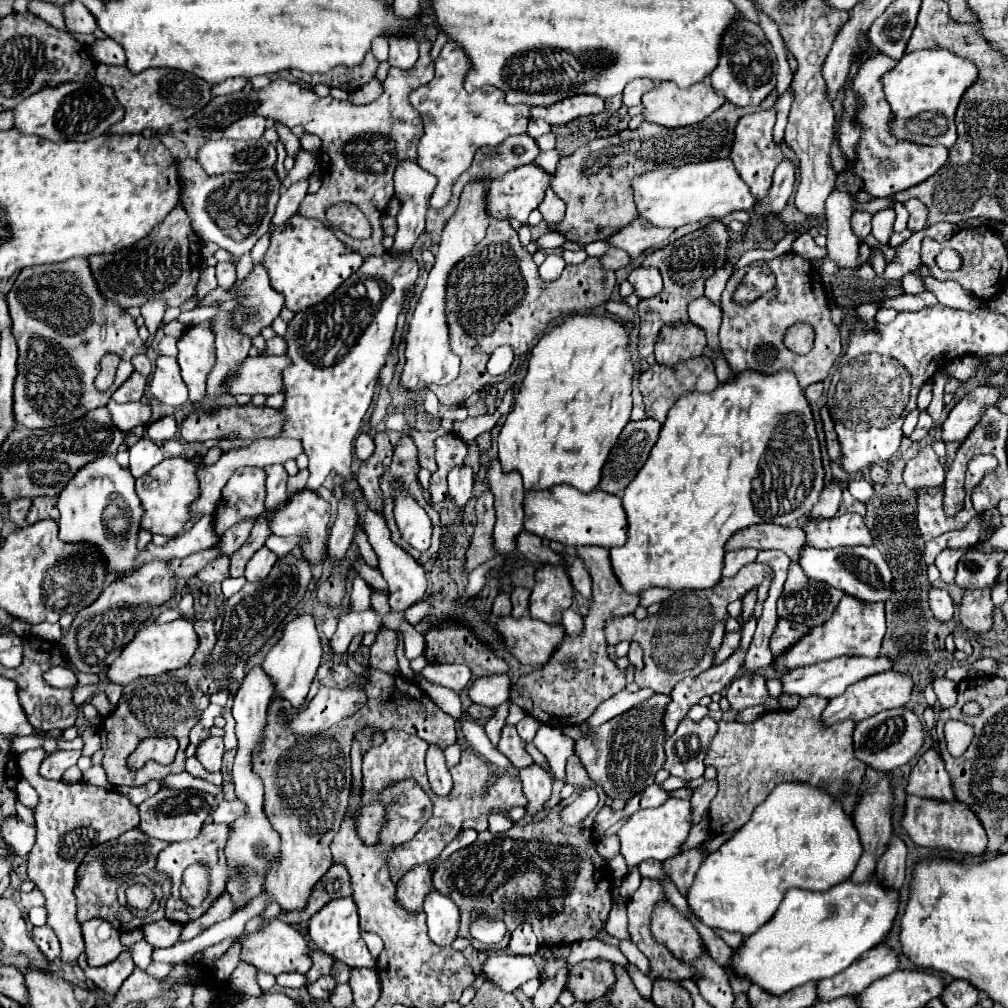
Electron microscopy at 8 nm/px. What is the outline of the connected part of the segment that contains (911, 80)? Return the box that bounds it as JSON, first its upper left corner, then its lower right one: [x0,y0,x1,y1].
[881,51,977,149]

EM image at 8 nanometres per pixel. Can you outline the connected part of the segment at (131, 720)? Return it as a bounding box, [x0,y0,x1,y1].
[101,619,217,787]

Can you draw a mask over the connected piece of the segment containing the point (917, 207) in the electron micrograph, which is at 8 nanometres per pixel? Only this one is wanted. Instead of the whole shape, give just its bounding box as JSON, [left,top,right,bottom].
[903,199,929,233]

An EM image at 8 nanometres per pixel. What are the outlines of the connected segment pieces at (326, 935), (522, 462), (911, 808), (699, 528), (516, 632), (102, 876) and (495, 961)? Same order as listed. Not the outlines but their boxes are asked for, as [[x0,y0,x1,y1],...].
[[309,897,375,969],[499,315,635,493],[903,795,987,857],[611,369,825,593],[493,615,567,665],[74,829,171,931],[483,953,539,993]]

